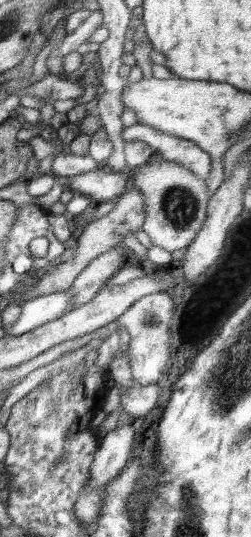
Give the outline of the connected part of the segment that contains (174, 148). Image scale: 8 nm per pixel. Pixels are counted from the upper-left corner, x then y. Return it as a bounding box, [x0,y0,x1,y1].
[123,123,213,179]

